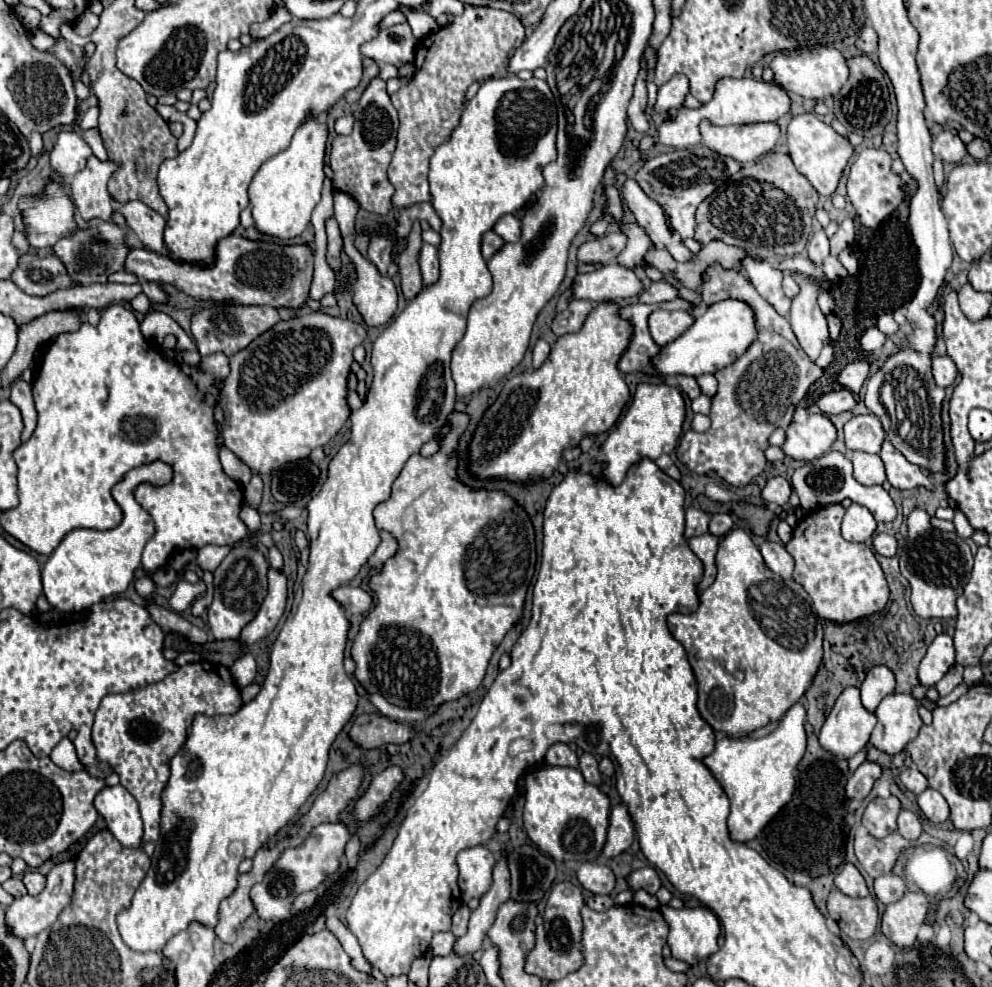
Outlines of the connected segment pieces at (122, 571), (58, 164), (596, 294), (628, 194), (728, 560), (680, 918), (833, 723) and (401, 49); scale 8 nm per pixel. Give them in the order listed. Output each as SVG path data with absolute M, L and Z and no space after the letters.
M152 462L140 468L134 468L118 486L114 486L112 496L124 510L124 520L112 530L72 530L64 536L60 546L48 556L42 566L42 584L46 600L58 612L80 612L92 604L112 596L122 594L134 580L134 572L140 566L142 550L146 542L154 536L154 522L150 522L148 512L134 500L134 488L140 482L150 482L162 486L172 478L170 466L164 462Z
M64 130L58 134L58 142L50 152L50 164L52 170L62 174L66 180L70 180L74 178L76 172L80 172L86 166L86 160L90 156L92 150L88 142L82 138L82 134L74 130Z
M612 262L596 272L578 274L572 280L570 300L580 300L580 298L594 302L600 302L604 298L620 300L620 298L636 296L640 292L642 292L642 282L636 278L634 270Z
M626 178L626 182L622 184L622 200L624 200L626 208L634 214L638 224L646 228L654 246L666 246L678 262L686 262L694 256L682 244L680 236L676 232L672 234L668 230L664 210L652 198L646 196L646 192L640 188L640 184L634 178Z
M734 528L722 536L716 554L716 580L700 592L700 606L694 614L670 614L672 636L686 648L690 666L698 680L698 710L702 718L728 736L750 734L768 722L780 720L786 710L804 696L822 660L822 624L812 608L810 596L794 580L772 574L762 560L758 546L742 530Z
M660 906L658 910L670 928L668 946L672 950L672 958L682 960L686 964L696 964L714 954L714 950L718 950L720 922L710 910L674 910L670 906Z
M850 686L846 688L838 700L836 700L836 706L832 708L830 716L826 718L822 730L820 730L820 746L830 752L834 758L840 758L840 760L850 760L856 752L860 752L866 744L868 744L868 738L872 734L872 728L876 726L876 716L870 714L862 702L860 702L860 690Z
M398 24L380 30L380 34L362 46L362 54L376 62L404 66L414 60L416 38L408 24Z

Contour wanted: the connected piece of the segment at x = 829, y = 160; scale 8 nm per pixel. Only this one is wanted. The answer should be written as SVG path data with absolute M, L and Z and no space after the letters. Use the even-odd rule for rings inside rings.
M812 112L794 116L792 122L788 124L786 136L788 136L790 156L792 156L794 164L798 166L798 172L810 180L810 184L818 190L820 196L832 196L838 186L838 180L854 152L848 138L842 138L840 134L836 134L830 124L824 124Z

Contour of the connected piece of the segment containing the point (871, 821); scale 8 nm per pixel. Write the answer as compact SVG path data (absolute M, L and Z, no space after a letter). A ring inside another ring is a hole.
M890 796L886 800L874 798L862 814L862 824L874 838L884 838L886 834L896 830L898 812L900 812L900 800L896 796Z

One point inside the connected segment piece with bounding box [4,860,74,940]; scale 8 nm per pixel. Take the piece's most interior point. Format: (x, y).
(27, 916)

